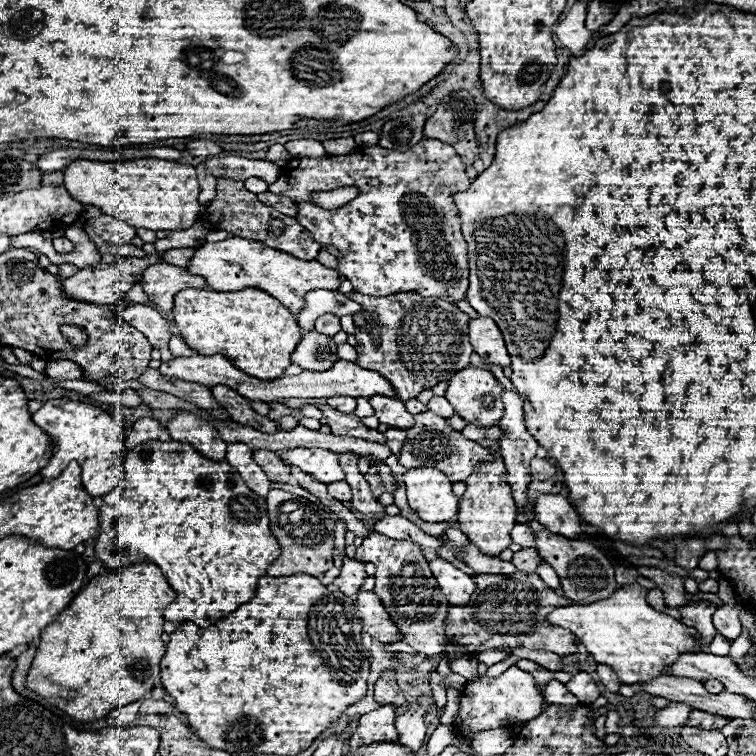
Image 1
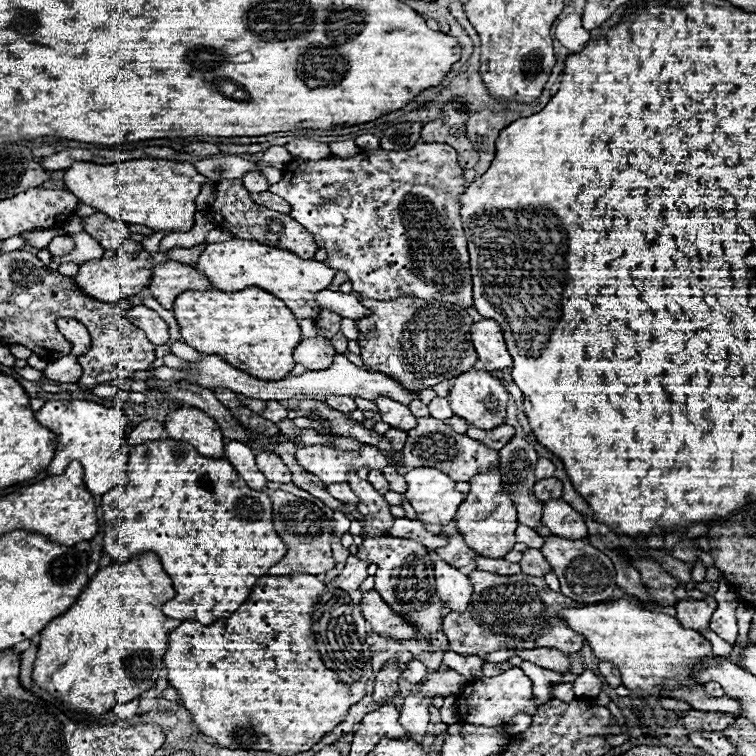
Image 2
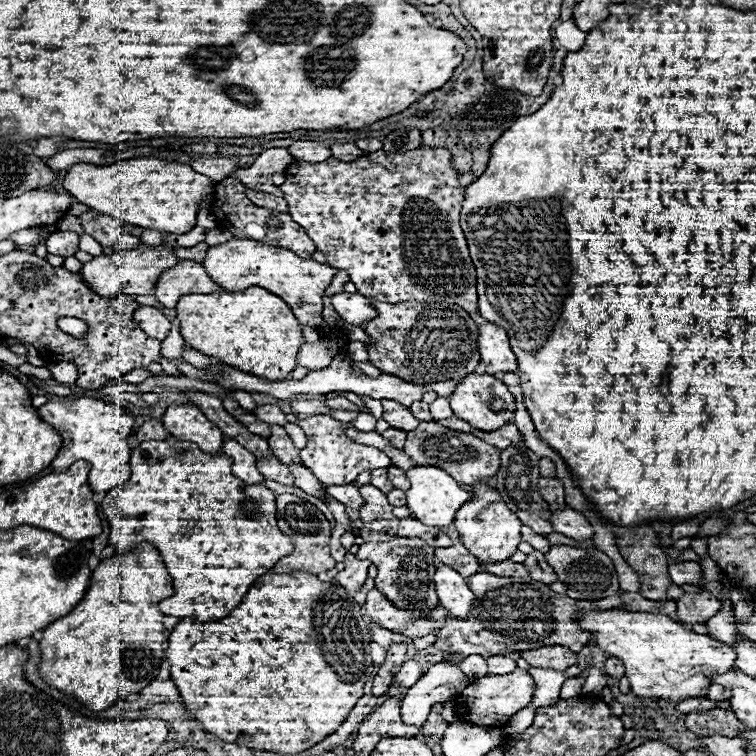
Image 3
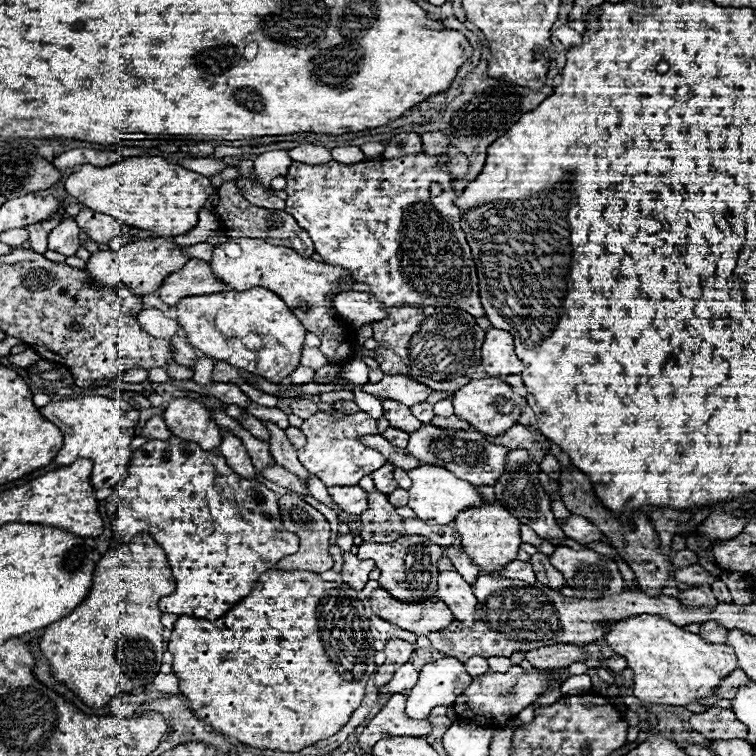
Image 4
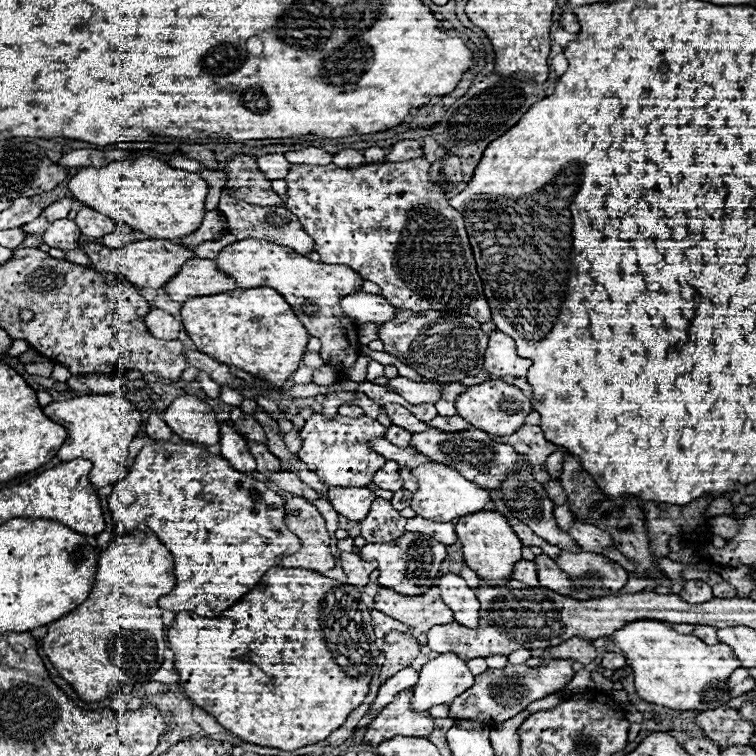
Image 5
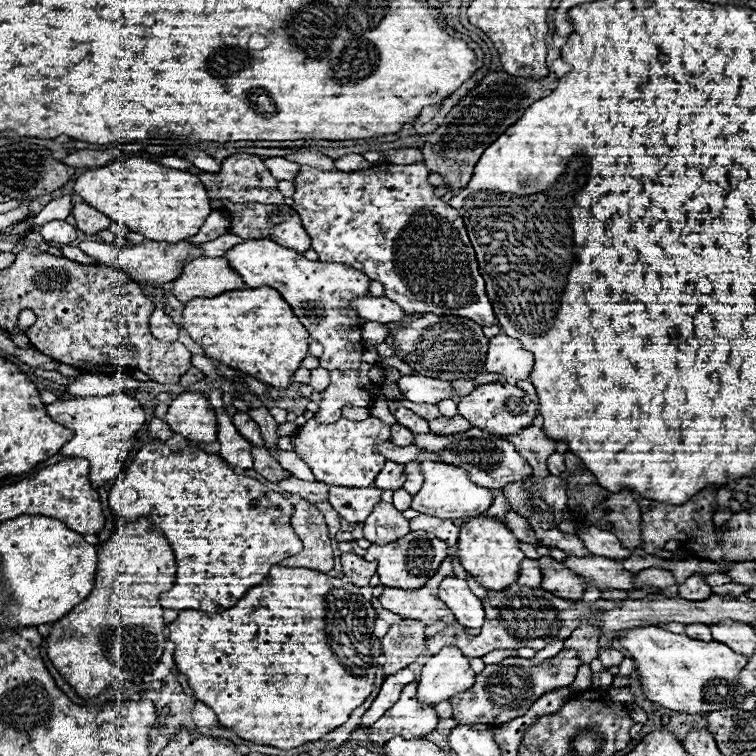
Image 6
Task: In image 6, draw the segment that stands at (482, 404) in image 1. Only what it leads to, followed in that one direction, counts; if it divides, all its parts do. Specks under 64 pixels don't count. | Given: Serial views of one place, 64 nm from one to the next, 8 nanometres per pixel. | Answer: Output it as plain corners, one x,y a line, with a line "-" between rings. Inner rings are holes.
508,382
482,384
472,394
460,398
460,404
458,404
460,416
464,416
472,426
476,426
484,432
496,434
496,436
510,436
522,428
528,428
532,424
536,412
538,412
536,402
532,402
522,388
512,386

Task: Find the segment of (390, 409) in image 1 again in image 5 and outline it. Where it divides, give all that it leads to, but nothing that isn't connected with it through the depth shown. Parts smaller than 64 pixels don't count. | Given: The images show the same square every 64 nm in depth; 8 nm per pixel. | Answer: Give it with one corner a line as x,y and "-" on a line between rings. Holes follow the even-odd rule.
386,404
384,408
386,408
386,414
392,418
394,424
398,424
400,428
406,428
406,430
412,432
412,434
424,432
424,430
428,428
426,422
418,420
410,410
406,410
406,408
400,406
400,404

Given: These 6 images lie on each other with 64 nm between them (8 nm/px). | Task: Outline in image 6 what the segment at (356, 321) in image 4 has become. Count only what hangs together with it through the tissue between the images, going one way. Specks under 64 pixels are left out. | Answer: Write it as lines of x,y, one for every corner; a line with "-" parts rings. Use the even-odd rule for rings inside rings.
382,296
382,298
358,298
352,300
352,306
358,310
358,314
366,320
372,322
382,322
382,324
390,324
390,322
402,322
406,320
406,310
402,306
398,306
396,302
392,302
390,298

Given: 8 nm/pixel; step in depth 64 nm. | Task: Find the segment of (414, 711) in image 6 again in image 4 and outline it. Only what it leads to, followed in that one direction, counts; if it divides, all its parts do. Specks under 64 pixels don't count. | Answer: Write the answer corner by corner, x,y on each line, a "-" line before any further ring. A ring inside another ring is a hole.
392,694
384,708
368,722
364,728
358,746
364,752
370,752
378,740
390,736
428,736
432,726
428,720
412,720
406,716
406,694

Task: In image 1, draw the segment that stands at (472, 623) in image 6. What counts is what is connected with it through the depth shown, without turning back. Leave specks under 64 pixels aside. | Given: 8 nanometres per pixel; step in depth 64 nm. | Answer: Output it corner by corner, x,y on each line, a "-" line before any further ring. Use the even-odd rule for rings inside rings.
442,558
432,560
430,568
450,606
466,606
470,602
476,584
468,574
454,568
450,562

